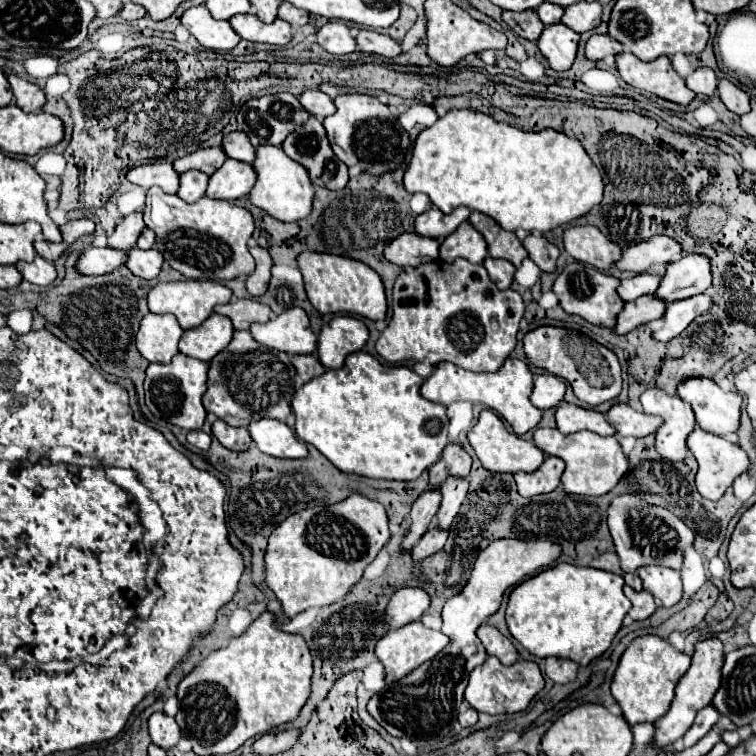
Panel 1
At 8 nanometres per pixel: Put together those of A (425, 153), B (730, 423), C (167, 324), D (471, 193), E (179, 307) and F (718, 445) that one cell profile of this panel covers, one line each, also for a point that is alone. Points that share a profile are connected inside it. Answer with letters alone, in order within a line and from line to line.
A D
B
C
E
F

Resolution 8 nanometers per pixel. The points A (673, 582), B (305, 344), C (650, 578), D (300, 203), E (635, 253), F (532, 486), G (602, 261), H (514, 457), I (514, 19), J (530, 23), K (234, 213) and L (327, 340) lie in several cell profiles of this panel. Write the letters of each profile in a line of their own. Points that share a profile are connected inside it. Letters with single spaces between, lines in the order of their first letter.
A C
B
D
E
F
G
H
I J
K
L

